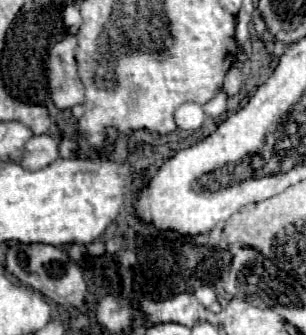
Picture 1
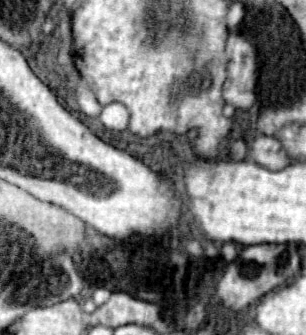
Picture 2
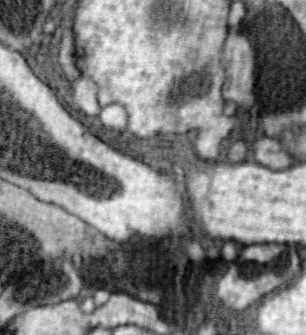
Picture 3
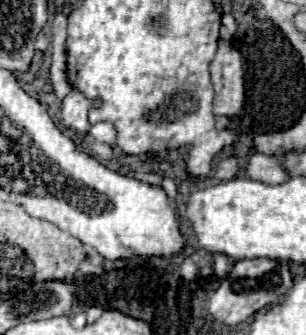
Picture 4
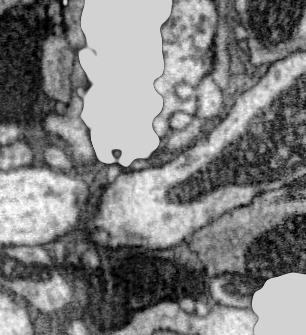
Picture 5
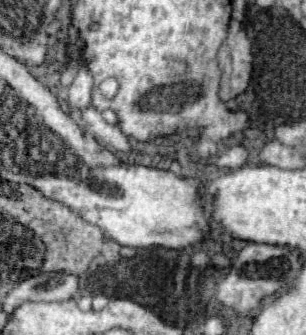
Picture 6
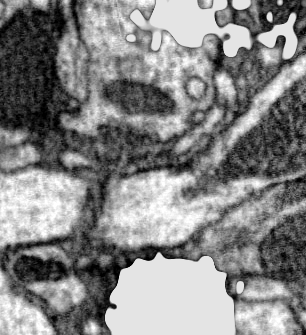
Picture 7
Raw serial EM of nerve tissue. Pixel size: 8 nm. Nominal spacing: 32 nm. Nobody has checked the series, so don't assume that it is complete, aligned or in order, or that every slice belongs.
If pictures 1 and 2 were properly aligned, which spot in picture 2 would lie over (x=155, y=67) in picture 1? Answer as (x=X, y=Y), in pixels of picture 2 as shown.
(x=150, y=67)

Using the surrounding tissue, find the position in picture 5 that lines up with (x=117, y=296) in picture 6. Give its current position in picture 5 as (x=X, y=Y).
(x=171, y=300)

